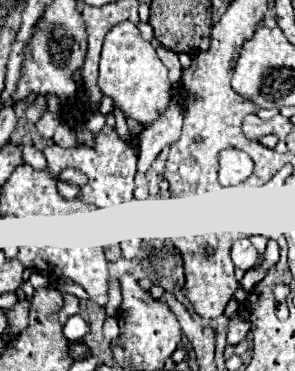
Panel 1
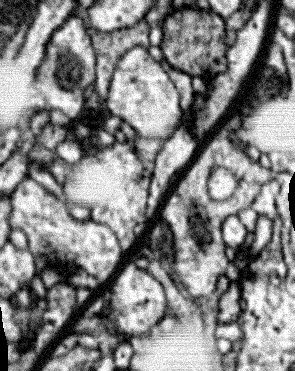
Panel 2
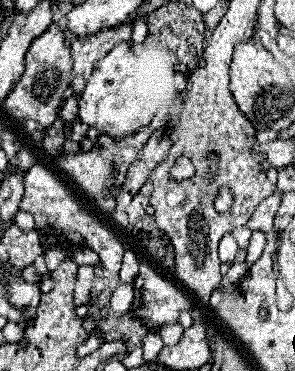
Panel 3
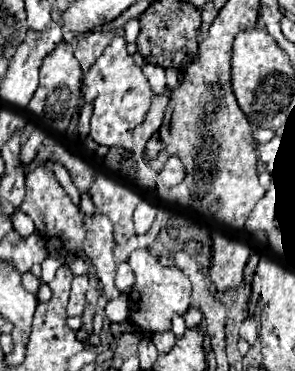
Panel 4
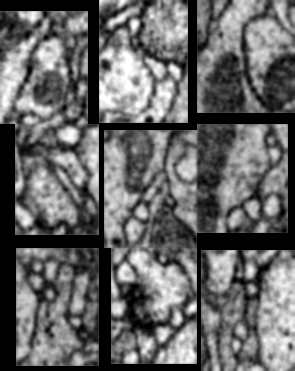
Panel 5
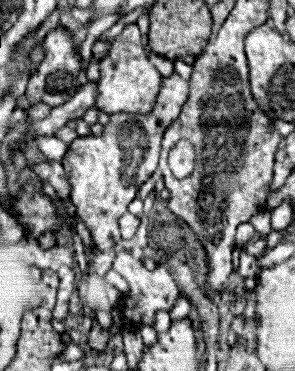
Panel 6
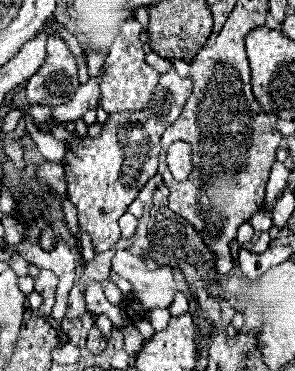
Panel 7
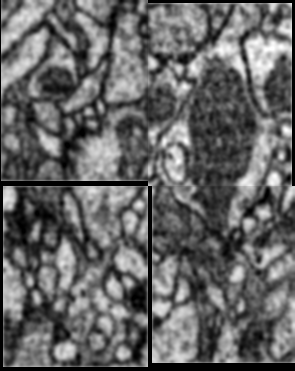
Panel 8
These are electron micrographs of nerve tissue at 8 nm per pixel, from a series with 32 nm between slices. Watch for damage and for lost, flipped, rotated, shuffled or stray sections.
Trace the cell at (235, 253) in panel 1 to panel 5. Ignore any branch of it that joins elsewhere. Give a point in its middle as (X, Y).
(237, 218)

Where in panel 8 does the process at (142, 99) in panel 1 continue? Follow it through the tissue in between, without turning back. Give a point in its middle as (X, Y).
(128, 77)

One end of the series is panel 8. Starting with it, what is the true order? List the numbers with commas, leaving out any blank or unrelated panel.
8, 7, 6, 5, 4, 3, 2, 1

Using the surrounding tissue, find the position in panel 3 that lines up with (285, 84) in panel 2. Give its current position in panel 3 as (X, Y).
(294, 102)

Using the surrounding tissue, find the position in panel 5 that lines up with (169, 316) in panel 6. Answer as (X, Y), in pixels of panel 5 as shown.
(181, 309)

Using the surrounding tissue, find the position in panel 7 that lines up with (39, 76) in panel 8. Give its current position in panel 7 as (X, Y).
(39, 81)

